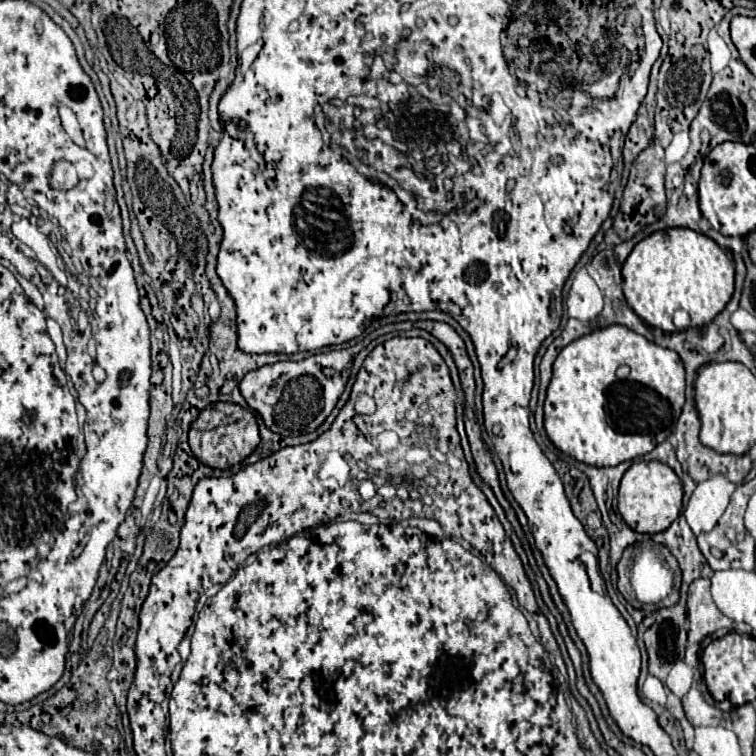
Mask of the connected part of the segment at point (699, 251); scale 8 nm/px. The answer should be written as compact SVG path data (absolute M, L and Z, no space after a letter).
M684 227L662 229L636 243L622 265L622 277L628 305L648 325L662 331L674 331L672 315L676 309L690 313L690 327L706 325L724 309L734 293L734 263L724 249L710 237Z

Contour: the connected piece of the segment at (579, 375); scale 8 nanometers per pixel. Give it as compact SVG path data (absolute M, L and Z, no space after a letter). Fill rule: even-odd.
M616 323L604 329L596 329L572 341L556 357L544 401L544 429L550 441L576 461L596 467L614 467L622 461L632 461L650 453L674 431L685 403L684 374L682 359L676 351L648 341L626 325ZM620 365L630 367L630 375L624 381L616 379L616 369Z

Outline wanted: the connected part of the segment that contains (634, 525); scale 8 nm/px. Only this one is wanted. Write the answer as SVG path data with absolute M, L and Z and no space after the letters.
M638 461L624 473L618 493L618 511L630 529L638 533L658 533L672 525L682 511L682 483L678 475L660 461Z

